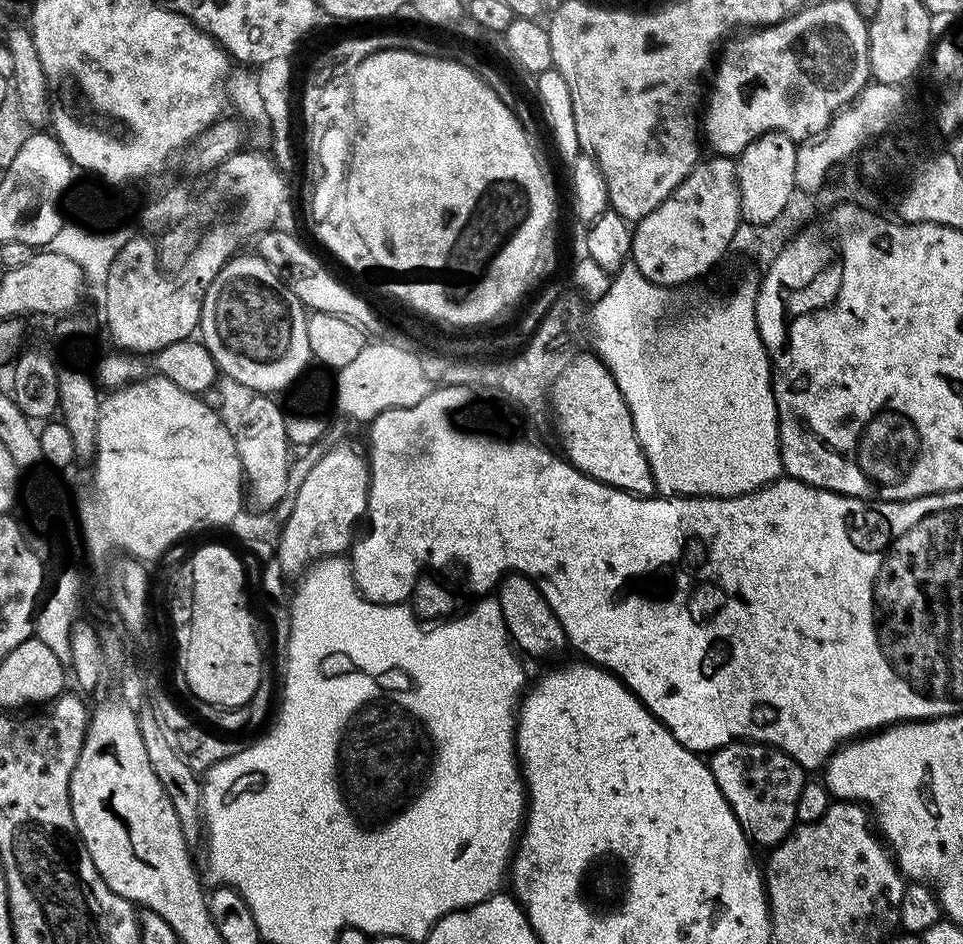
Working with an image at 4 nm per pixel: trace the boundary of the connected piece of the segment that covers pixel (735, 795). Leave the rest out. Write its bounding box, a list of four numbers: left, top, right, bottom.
[706,742,806,849]

